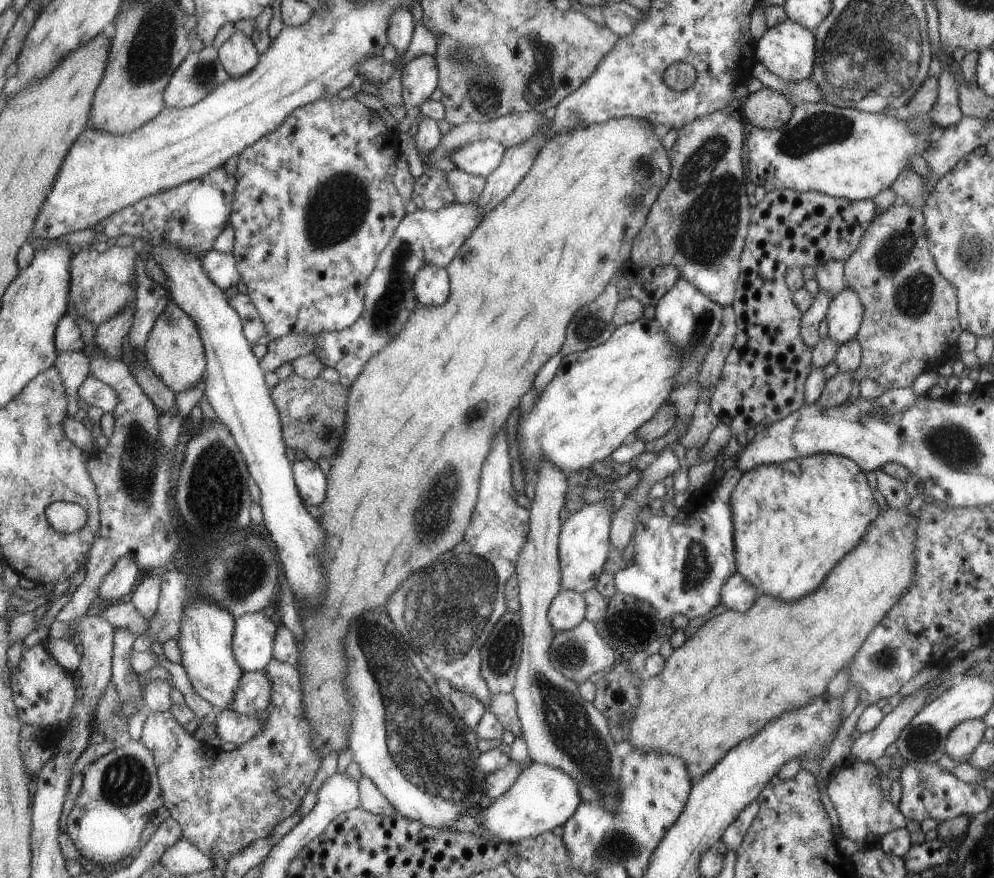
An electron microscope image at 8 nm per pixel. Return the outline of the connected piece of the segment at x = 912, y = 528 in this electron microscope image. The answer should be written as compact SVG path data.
M883 505L880 516L868 526L853 552L843 556L833 566L833 572L829 572L829 576L821 580L813 592L807 592L807 596L781 602L761 594L748 610L725 610L723 614L709 618L679 648L672 650L659 674L649 676L649 680L643 677L645 682L639 688L635 720L631 720L633 724L625 740L633 749L681 757L689 770L689 780L697 782L712 771L741 740L756 736L769 720L774 720L781 712L806 706L851 661L851 656L860 650L873 628L900 600L901 592L912 584L916 531L917 518L911 516L906 507L891 510Z

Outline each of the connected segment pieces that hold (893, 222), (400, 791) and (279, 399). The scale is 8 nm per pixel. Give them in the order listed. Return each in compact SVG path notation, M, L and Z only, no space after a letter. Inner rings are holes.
M896 203L896 205L883 211L881 216L876 215L872 223L869 224L869 232L865 232L865 240L860 240L860 242L861 248L857 248L857 252L853 252L853 256L849 256L849 260L845 261L843 266L846 287L851 288L853 292L857 293L857 298L859 298L861 306L864 308L859 331L854 337L857 340L857 344L860 344L861 349L860 364L854 372L857 372L857 380L867 377L873 380L882 390L909 388L917 374L921 374L921 372L925 372L925 370L931 370L931 368L935 371L937 366L939 366L937 362L956 359L957 346L955 346L955 344L962 329L960 328L959 314L957 313L955 286L951 284L951 280L945 280L936 268L935 258L932 257L931 250L929 249L927 230L925 229L922 210L911 208L909 205Z
M367 612L357 624L351 624L349 630L347 656L351 662L347 668L347 698L353 708L353 726L349 734L353 760L359 764L362 776L375 781L399 814L447 831L461 816L475 812L471 808L477 806L486 794L486 784L481 780L485 780L487 774L477 774L482 770L476 752L465 742L465 726L457 717L451 698L439 692L437 676L432 676L421 655L405 644L387 612Z
M293 372L272 388L280 412L284 439L294 450L302 450L309 458L333 458L345 438L350 389L343 383L332 383L317 377L306 379Z

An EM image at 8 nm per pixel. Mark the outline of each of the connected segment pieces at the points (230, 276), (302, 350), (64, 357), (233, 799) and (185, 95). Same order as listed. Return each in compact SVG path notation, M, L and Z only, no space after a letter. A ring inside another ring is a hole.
M216 249L205 255L205 272L209 272L213 282L223 290L242 278L234 252L224 253Z
M295 334L271 338L266 341L268 350L261 359L261 364L266 372L274 372L285 362L293 364L299 357L313 353L316 347L314 336L310 334Z
M61 352L55 364L61 372L67 390L67 416L72 418L77 411L76 401L79 388L92 376L91 359L84 352Z
M273 659L265 670L273 684L271 704L268 706L268 719L265 728L249 742L243 743L232 751L211 748L204 741L197 740L189 733L175 716L169 712L149 712L142 730L142 741L155 757L160 772L165 807L181 828L183 837L191 840L201 852L211 860L221 856L226 862L252 842L270 837L279 824L301 808L303 798L309 792L309 786L315 774L321 768L322 755L313 748L313 726L305 716L305 694L303 694L303 676L296 665Z
M215 44L205 46L200 52L189 54L188 59L186 59L177 72L175 72L164 95L165 105L174 108L195 106L195 104L201 102L205 96L211 94L219 84L227 82L229 78L232 77L221 63L219 48L215 48Z

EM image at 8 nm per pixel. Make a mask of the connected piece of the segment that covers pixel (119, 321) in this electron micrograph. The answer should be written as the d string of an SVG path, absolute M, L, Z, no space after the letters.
M132 305L125 312L121 312L119 316L103 322L98 327L97 334L95 334L95 346L99 350L103 350L109 358L126 359L123 354L123 338L128 336L132 330L134 310L135 305Z

